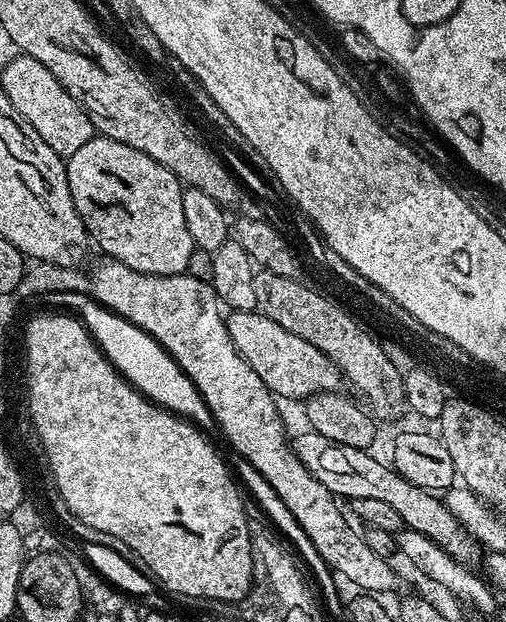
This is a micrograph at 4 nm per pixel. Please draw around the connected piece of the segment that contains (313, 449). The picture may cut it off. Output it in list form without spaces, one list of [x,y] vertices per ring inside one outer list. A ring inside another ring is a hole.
[[[304,430],[304,433],[294,440],[294,451],[309,474],[318,478],[318,482],[322,482],[322,486],[326,486],[333,497],[349,496],[348,500],[352,502],[362,499],[388,502],[411,531],[421,532],[461,562],[470,561],[471,556],[476,550],[478,551],[476,540],[461,527],[439,495],[433,494],[429,489],[414,486],[414,482],[408,482],[406,478],[402,478],[395,468],[385,461],[384,465],[382,461],[375,460],[371,456],[373,454],[371,451],[338,446],[338,442],[330,442],[322,438],[322,434],[311,430]]]

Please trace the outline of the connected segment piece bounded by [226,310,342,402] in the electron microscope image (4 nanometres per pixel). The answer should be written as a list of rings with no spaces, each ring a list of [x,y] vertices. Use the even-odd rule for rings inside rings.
[[[258,310],[251,312],[229,311],[226,316],[228,333],[237,350],[250,362],[250,366],[273,396],[303,402],[317,392],[335,392],[342,384],[342,377],[336,363],[318,346],[310,346],[306,338],[282,330],[278,322],[266,318]]]

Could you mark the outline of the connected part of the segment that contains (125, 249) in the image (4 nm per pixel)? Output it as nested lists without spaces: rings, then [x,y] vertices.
[[[99,134],[74,150],[66,167],[74,206],[95,243],[97,240],[109,257],[152,276],[187,273],[191,252],[197,246],[187,225],[179,177],[134,146]]]

